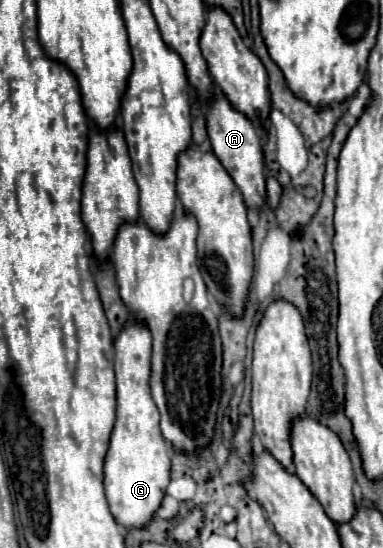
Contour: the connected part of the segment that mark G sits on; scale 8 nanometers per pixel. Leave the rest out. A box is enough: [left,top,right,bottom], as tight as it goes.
[104,322,170,530]

